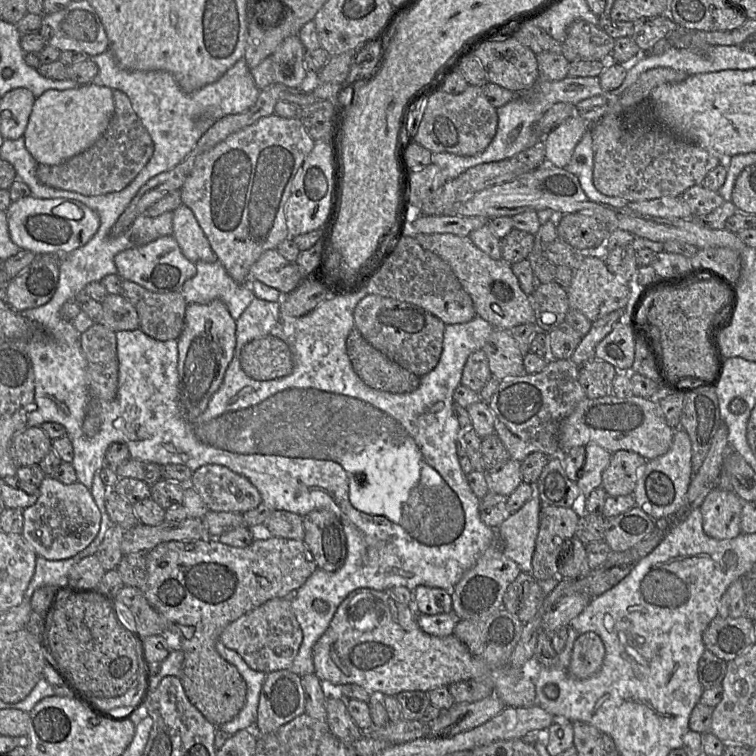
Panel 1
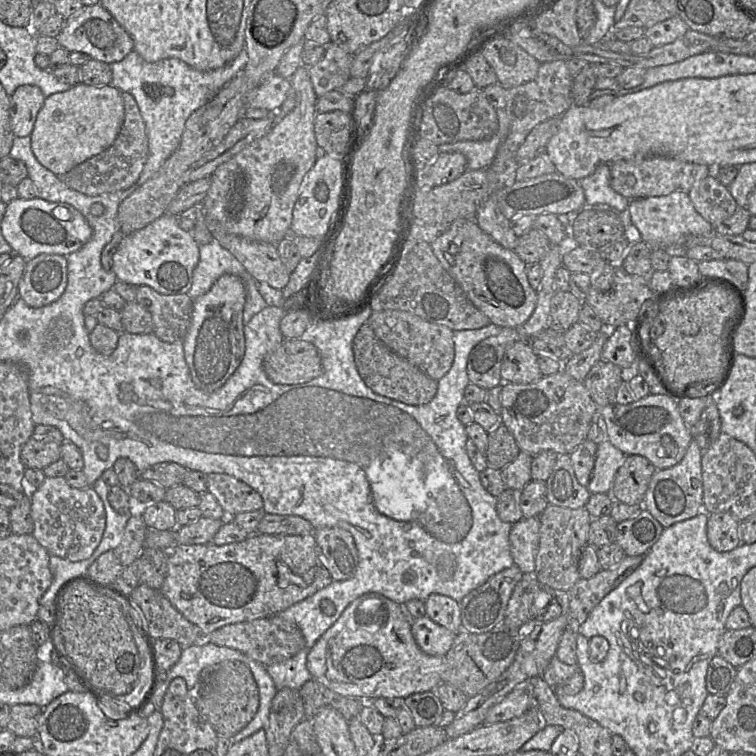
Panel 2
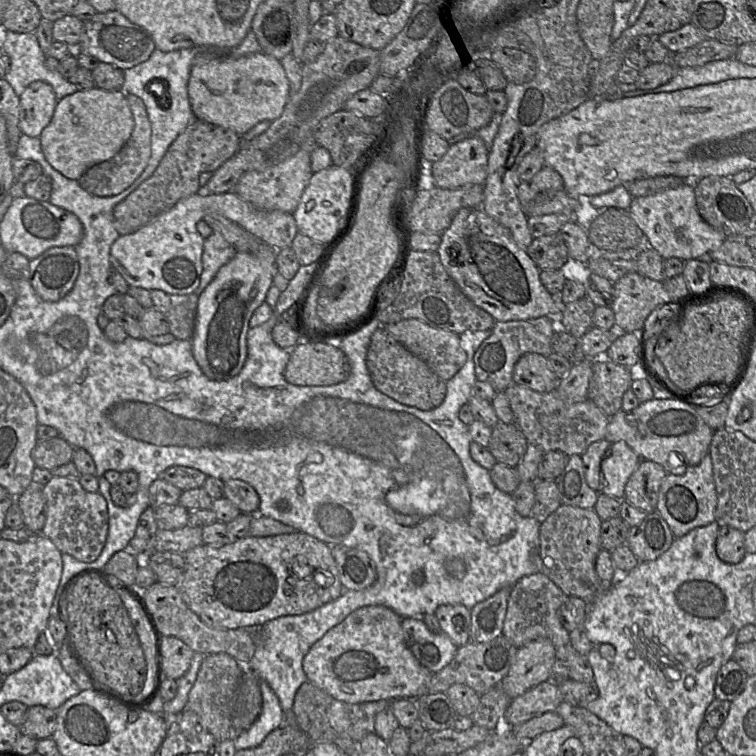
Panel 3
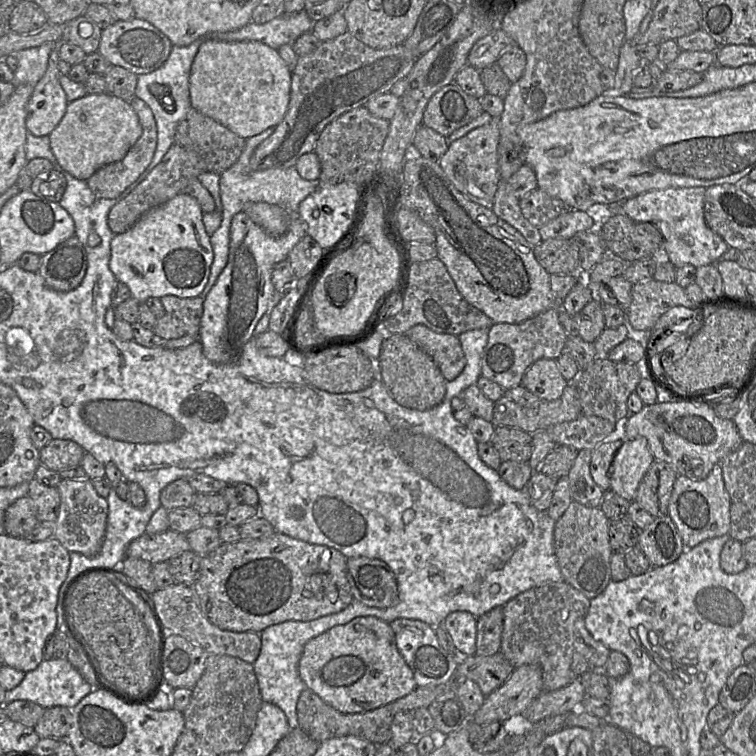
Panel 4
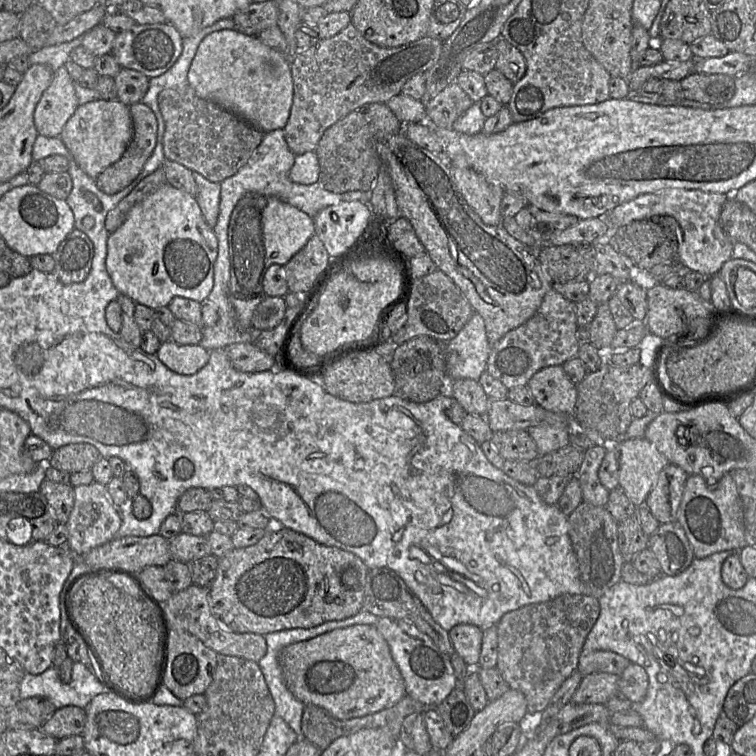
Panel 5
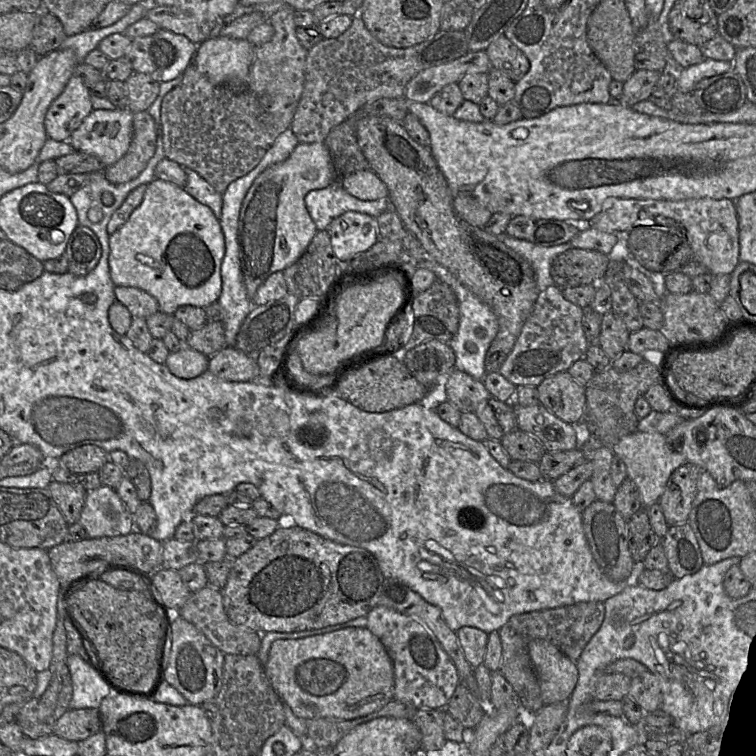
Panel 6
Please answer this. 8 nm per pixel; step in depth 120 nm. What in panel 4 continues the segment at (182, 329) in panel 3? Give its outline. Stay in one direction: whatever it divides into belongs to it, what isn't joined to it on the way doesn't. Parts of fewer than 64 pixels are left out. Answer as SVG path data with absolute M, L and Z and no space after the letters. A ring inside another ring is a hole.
M166 295L160 300L166 313L175 316L182 322L186 335L199 336L204 299L199 296L180 298L174 295Z

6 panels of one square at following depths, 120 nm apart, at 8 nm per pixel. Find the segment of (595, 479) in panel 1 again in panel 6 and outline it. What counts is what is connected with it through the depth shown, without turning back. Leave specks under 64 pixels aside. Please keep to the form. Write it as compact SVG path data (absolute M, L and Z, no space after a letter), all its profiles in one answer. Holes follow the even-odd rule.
M640 432L622 437L611 447L613 454L626 465L629 479L637 486L643 507L649 507L659 502L672 472L687 463L686 458L673 450L667 443L665 434L657 432Z

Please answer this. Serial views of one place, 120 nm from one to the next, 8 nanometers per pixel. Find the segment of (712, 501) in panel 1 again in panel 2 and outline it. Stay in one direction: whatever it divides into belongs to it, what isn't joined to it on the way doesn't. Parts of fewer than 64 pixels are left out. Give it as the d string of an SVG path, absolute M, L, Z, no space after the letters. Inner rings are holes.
M712 513L708 515L707 538L709 544L718 552L729 552L738 547L740 524L730 513Z

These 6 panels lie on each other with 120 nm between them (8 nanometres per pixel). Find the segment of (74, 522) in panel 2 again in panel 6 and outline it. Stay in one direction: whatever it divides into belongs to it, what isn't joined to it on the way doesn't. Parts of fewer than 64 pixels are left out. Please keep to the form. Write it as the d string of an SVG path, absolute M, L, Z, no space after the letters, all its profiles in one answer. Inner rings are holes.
M101 485L88 490L78 523L89 538L127 535L135 529L135 516L124 505L116 489Z

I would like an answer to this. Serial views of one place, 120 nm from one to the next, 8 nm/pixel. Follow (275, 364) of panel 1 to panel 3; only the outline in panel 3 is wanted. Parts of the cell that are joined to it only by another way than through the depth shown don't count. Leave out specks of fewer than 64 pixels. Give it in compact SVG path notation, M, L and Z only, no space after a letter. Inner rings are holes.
M302 339L289 352L289 360L284 370L288 383L300 386L330 386L345 381L351 372L344 352L333 344L305 343Z

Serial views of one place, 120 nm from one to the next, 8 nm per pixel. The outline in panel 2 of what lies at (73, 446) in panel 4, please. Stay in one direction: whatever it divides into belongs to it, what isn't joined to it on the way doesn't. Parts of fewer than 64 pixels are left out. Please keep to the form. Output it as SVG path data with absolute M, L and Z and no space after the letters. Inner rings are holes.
M33 435L22 446L20 459L26 468L43 470L61 459L61 443Z

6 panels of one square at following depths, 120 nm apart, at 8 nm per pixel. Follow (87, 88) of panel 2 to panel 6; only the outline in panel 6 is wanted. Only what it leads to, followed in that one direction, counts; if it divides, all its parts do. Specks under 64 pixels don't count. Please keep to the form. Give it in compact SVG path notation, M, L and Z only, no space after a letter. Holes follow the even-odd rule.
M128 108L93 109L69 139L75 151L97 157L105 167L114 165L128 151L133 138L133 113Z

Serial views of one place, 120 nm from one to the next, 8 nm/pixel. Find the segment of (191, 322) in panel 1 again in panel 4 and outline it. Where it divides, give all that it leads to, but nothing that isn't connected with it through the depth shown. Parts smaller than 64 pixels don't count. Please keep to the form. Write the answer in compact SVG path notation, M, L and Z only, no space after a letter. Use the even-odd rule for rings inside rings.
M243 211L234 215L228 262L203 302L199 341L208 360L229 364L239 358L244 345L255 336L258 321L269 310L275 291L271 280L274 266L287 259L293 247L306 235L306 224L294 214L288 230L279 237L267 234Z

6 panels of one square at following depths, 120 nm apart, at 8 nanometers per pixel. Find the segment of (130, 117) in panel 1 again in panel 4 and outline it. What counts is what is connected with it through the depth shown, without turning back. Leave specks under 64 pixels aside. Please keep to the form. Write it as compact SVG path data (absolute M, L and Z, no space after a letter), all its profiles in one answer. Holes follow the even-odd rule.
M134 97L130 101L142 126L142 134L123 159L107 164L97 170L86 183L97 198L113 199L118 197L145 171L150 164L157 145L157 126L150 107L141 99Z

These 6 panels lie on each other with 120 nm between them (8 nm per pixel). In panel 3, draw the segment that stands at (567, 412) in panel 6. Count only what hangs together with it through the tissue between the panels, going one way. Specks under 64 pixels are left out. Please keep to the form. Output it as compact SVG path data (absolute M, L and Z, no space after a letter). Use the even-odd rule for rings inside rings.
M527 353L515 364L513 383L537 392L550 392L557 388L559 379L551 369L546 356Z

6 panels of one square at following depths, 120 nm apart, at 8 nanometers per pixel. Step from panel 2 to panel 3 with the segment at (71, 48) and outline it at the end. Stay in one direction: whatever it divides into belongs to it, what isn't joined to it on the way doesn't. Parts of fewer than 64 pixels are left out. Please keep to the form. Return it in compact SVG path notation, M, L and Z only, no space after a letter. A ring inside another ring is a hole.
M114 10L97 12L90 20L84 22L84 32L75 52L91 55L100 62L112 64L124 71L146 61L155 49L152 37L144 28Z

